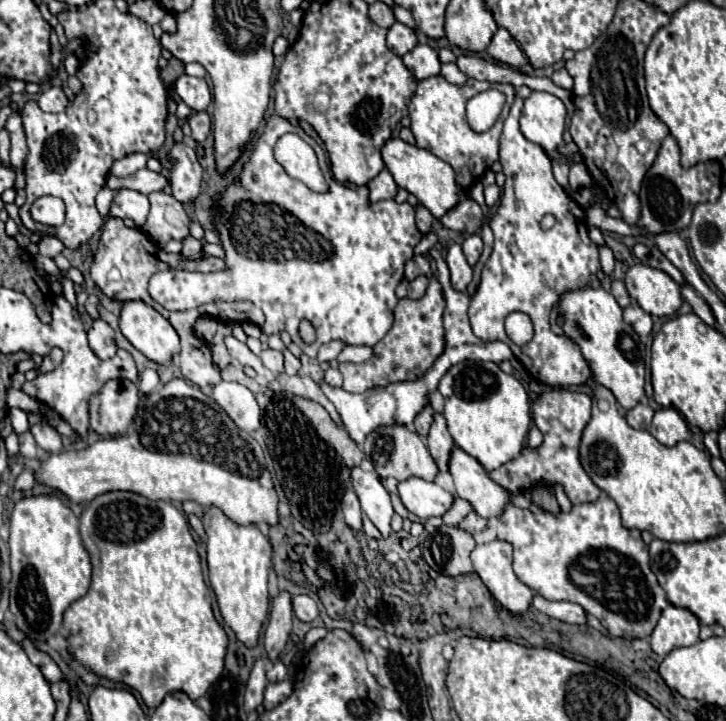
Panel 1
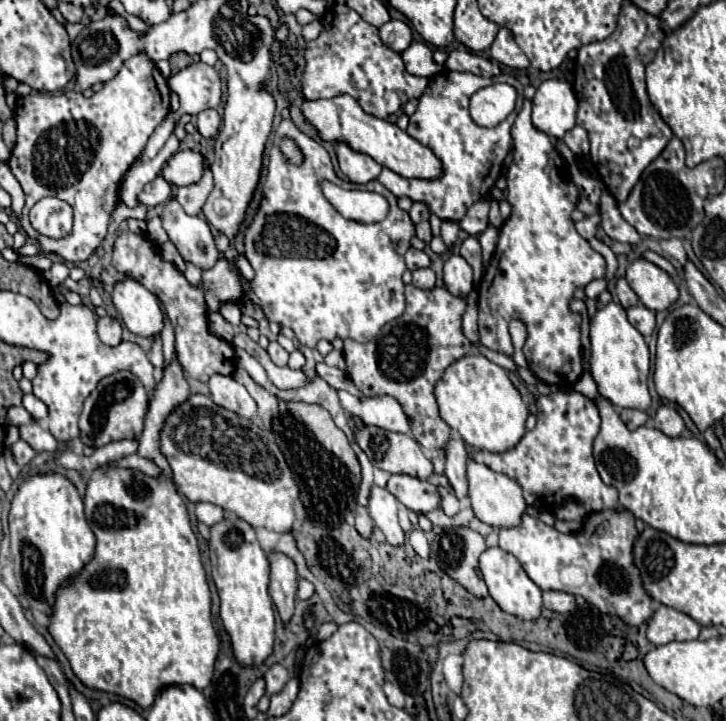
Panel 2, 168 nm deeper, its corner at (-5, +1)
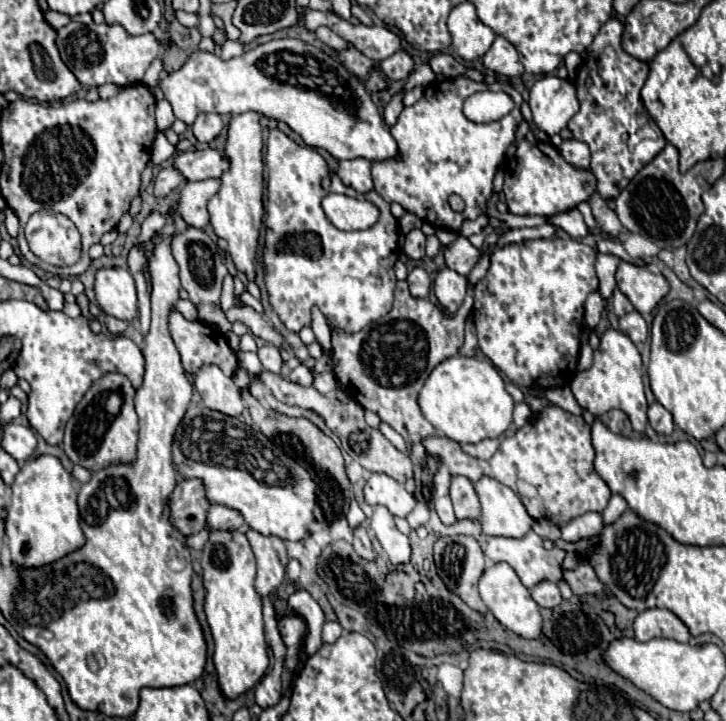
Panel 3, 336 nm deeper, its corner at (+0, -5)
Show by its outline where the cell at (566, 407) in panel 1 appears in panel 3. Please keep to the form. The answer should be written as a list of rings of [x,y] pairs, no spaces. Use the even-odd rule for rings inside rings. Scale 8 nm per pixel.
[[[557,405],[545,407],[537,413],[537,421],[529,421],[525,427],[517,429],[513,437],[503,439],[497,453],[489,461],[467,455],[461,449],[461,443],[443,435],[425,437],[421,443],[427,455],[439,461],[439,469],[433,475],[431,503],[443,525],[453,525],[457,521],[453,515],[453,505],[449,501],[449,485],[455,475],[463,475],[471,483],[477,483],[483,475],[497,479],[521,497],[531,517],[549,519],[557,527],[567,525],[571,519],[587,511],[603,511],[611,497],[607,483],[603,483],[603,479],[599,479],[593,469],[595,451],[591,445],[591,427],[583,421],[583,417],[571,415]],[[519,483],[527,483],[531,489],[523,491],[519,489]]]

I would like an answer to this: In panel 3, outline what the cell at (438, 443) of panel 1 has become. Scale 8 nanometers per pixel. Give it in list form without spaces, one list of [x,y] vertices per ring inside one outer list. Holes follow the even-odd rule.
[[[455,477],[451,481],[451,501],[457,519],[481,519],[481,503],[467,477]]]

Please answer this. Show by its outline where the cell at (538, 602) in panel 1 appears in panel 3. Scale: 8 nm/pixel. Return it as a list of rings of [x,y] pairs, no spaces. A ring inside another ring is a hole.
[[[541,581],[541,583],[537,583],[533,589],[531,589],[531,595],[533,595],[533,599],[537,601],[537,605],[541,605],[541,607],[547,607],[547,609],[551,609],[551,607],[557,607],[563,599],[561,599],[561,593],[559,593],[559,587],[553,583],[553,581]]]

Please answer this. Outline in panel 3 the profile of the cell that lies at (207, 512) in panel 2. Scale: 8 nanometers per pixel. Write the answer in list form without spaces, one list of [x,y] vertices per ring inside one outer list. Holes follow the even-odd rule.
[[[213,505],[209,509],[209,515],[207,515],[207,525],[213,529],[235,531],[241,525],[245,525],[245,519],[237,509],[231,509],[227,505]]]

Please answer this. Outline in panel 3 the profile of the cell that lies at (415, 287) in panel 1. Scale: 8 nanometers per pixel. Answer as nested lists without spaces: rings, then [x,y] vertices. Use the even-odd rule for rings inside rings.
[[[415,267],[409,275],[407,275],[407,283],[409,283],[409,291],[413,297],[427,297],[429,289],[431,289],[431,279],[427,275],[427,271],[423,267]]]

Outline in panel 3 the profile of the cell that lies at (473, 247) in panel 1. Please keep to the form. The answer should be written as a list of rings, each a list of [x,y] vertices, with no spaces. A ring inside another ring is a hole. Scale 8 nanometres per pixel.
[[[459,235],[455,241],[451,241],[445,249],[443,249],[443,257],[449,269],[457,271],[459,275],[469,275],[469,271],[477,265],[479,257],[481,257],[481,249],[473,247],[469,243],[467,237]]]

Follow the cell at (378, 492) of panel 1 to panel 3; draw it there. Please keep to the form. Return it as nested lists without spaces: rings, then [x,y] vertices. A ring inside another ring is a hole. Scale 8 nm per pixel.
[[[375,507],[371,517],[371,529],[375,531],[375,537],[379,539],[381,547],[389,555],[389,561],[393,565],[405,565],[411,559],[411,545],[409,537],[399,533],[395,527],[393,515],[385,507]]]

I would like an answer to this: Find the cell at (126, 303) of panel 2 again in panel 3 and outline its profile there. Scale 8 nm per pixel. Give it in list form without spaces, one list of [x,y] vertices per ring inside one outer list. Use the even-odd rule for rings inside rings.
[[[123,267],[99,269],[95,273],[95,297],[99,307],[117,319],[131,321],[137,317],[137,293],[131,273]]]

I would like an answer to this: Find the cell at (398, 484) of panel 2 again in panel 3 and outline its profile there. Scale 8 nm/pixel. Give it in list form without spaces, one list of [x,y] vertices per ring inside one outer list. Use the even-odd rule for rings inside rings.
[[[373,473],[363,487],[367,505],[383,505],[395,517],[407,517],[415,507],[415,497],[401,483],[383,473]]]

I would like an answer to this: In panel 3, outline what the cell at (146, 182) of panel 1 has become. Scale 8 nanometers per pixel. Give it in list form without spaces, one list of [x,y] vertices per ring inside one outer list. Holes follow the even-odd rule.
[[[221,149],[185,151],[175,155],[173,167],[179,169],[187,181],[201,181],[209,177],[221,177],[229,169],[229,159]]]

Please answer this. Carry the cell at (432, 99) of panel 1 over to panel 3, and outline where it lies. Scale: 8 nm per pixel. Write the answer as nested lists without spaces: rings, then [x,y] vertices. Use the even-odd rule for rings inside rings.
[[[467,77],[445,79],[433,85],[427,85],[423,97],[401,111],[397,123],[389,127],[391,135],[397,141],[397,157],[371,163],[371,175],[375,191],[383,195],[389,203],[399,203],[405,211],[415,213],[419,219],[431,223],[435,229],[449,229],[457,233],[467,219],[477,219],[487,213],[487,201],[493,193],[493,175],[499,163],[505,157],[507,147],[515,141],[517,127],[523,121],[521,103],[523,97],[507,83],[495,83],[495,91],[507,91],[515,107],[509,113],[507,129],[501,127],[501,121],[491,123],[473,123],[463,115],[463,101],[475,91],[491,89],[485,83],[471,81]],[[457,193],[465,201],[465,209],[455,213],[447,197]]]

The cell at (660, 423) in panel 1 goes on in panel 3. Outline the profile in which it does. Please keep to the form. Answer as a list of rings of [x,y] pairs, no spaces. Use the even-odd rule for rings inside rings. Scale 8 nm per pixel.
[[[651,403],[649,405],[649,411],[647,411],[647,415],[649,415],[649,423],[651,423],[651,427],[657,431],[657,433],[661,433],[661,435],[671,435],[673,433],[673,417],[671,417],[671,413],[661,405],[661,403]]]

